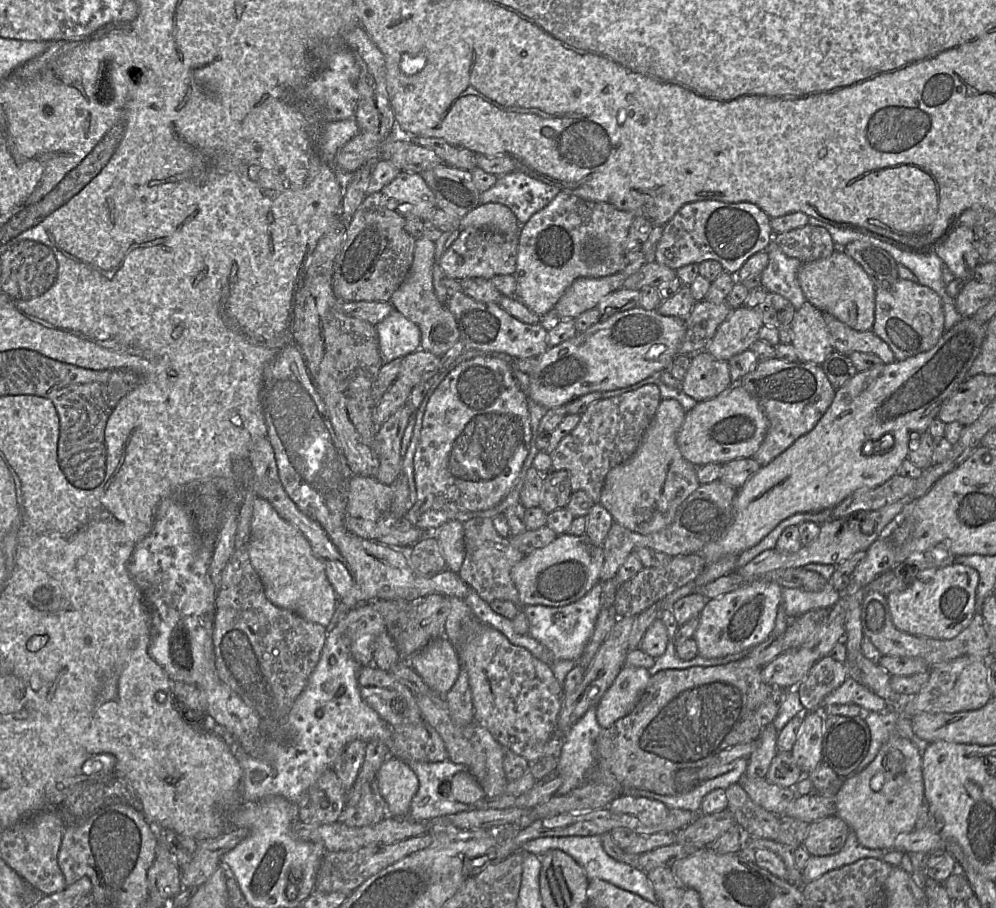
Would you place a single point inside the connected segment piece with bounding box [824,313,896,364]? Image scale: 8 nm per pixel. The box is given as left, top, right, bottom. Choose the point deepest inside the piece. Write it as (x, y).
(845, 340)

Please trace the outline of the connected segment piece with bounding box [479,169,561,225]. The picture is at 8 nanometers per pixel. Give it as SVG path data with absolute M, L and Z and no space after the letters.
M518 169L498 176L496 183L480 193L480 203L501 203L512 210L521 225L548 205L561 190Z

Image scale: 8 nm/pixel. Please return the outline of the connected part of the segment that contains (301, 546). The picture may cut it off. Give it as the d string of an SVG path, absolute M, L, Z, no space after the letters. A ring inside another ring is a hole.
M257 496L251 521L250 559L259 574L266 597L276 606L290 610L304 619L327 627L339 606L339 599L330 584L324 564L313 553L305 536L291 523L283 519L265 498Z

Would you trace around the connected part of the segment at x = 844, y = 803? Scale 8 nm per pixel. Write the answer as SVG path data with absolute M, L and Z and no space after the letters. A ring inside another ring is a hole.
M896 725L895 733L893 733L889 737L889 739L882 745L875 759L858 775L844 779L843 785L836 794L836 815L847 823L850 830L855 832L856 837L862 846L870 849L881 849L889 851L894 849L894 842L898 835L915 830L915 824L918 817L918 813L921 806L924 803L925 799L924 799L924 783L922 775L921 752L918 750L917 746L914 743L912 743L912 741L910 741L905 737L902 737L897 732L897 725Z

